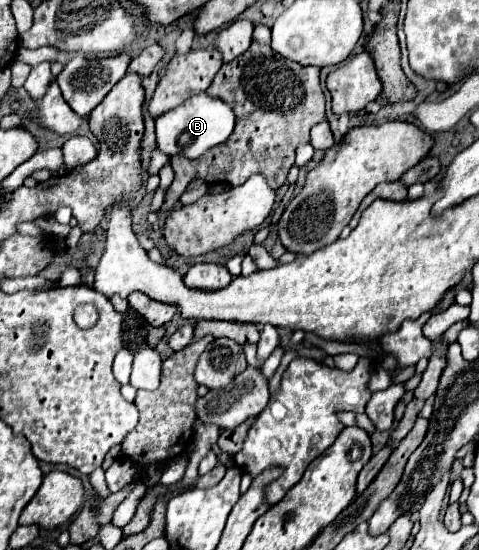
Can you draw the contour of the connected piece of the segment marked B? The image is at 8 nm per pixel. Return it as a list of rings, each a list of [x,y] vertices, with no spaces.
[[[206,91],[188,97],[182,105],[166,111],[156,119],[156,143],[166,155],[184,155],[188,159],[198,159],[208,149],[224,143],[234,131],[236,115],[230,105],[218,97],[210,97]]]

